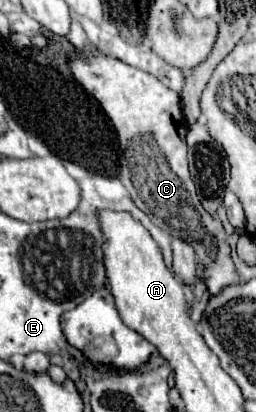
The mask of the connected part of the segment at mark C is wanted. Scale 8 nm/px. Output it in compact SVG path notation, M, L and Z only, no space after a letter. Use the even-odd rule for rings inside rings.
M90 42L70 58L70 70L76 82L80 82L100 102L102 110L112 120L126 160L120 166L120 180L130 192L134 204L170 236L184 238L196 248L196 258L198 264L204 266L204 282L210 294L218 294L228 284L238 284L240 278L230 260L230 246L224 228L220 220L208 216L196 198L194 182L188 172L186 124L178 94L166 88L152 74L98 52Z

